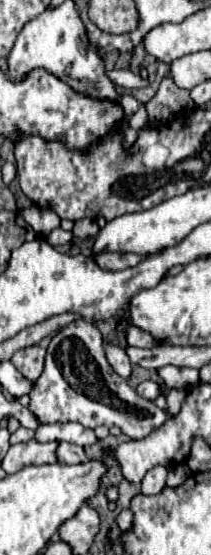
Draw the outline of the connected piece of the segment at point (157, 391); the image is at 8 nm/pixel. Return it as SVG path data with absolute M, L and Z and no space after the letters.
M143 381L143 383L137 387L137 393L143 395L143 397L147 397L147 399L151 399L151 401L155 401L159 395L167 395L167 393L163 391L163 385L161 385L161 383L153 383L153 381Z

